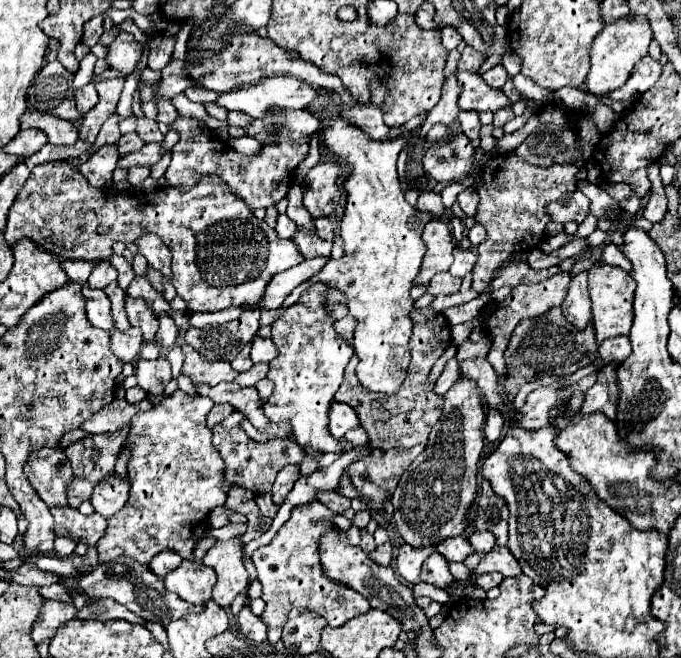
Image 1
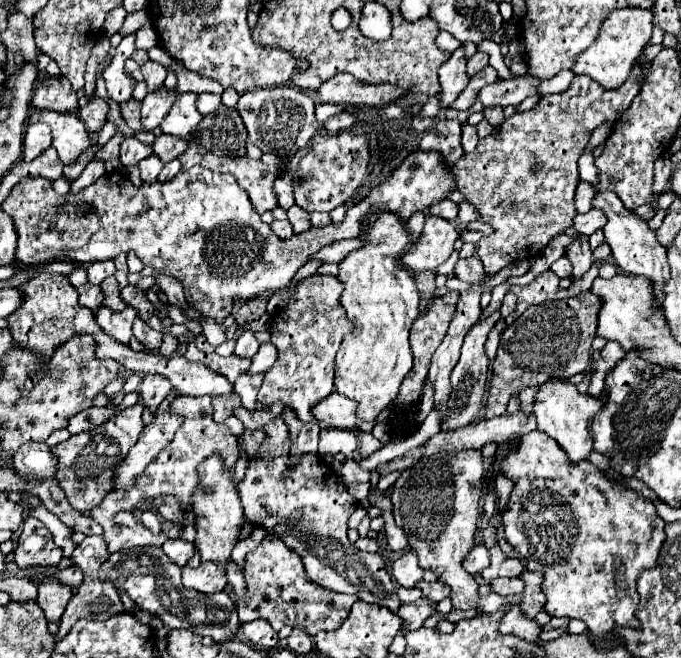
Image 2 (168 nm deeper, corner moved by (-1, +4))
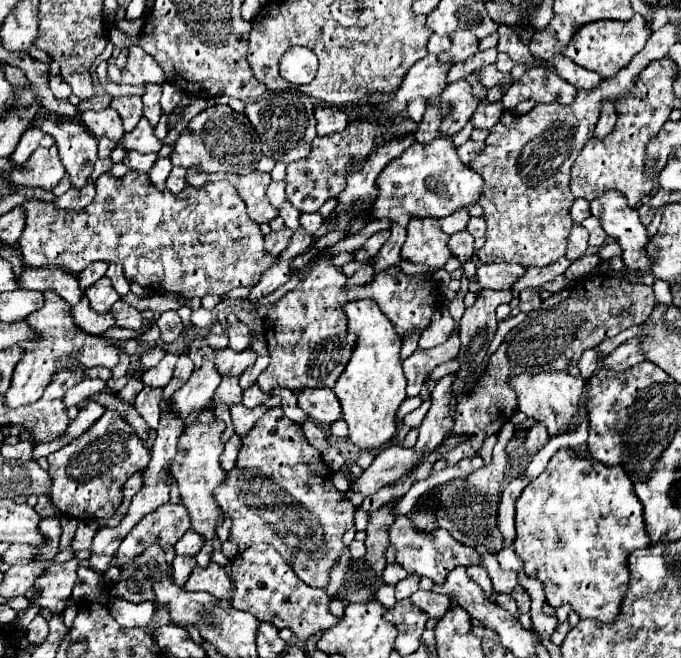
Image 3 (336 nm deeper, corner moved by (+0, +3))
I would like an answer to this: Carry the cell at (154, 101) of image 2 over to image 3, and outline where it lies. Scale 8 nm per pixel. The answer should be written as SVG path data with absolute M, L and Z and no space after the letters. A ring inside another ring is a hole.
M141 118L133 132L125 134L121 144L125 150L137 150L137 152L157 152L161 148L159 138L153 134L153 126L147 118Z

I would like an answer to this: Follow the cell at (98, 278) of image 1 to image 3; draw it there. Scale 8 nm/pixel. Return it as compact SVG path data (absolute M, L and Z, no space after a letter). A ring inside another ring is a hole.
M91 262L83 272L77 274L77 276L79 276L79 284L81 284L83 288L89 288L91 284L95 284L99 278L105 276L107 266L109 266L107 262Z

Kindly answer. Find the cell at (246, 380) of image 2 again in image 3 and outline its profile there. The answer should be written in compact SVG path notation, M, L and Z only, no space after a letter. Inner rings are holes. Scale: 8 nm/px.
M257 384L249 386L247 390L243 390L243 404L245 404L247 408L261 406L261 404L265 404L265 400L267 400L267 394L265 394L265 392L261 392Z

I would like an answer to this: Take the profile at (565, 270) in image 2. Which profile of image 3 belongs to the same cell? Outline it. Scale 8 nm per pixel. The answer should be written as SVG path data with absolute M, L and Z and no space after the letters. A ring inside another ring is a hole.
M596 254L584 256L573 262L564 275L569 280L584 276L592 271L599 264L599 262L600 258Z

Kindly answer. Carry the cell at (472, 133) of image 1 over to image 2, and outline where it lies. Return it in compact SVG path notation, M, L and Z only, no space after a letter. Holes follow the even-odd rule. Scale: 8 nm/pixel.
M464 123L464 125L462 125L462 147L464 147L464 153L470 153L476 145L478 145L476 127Z

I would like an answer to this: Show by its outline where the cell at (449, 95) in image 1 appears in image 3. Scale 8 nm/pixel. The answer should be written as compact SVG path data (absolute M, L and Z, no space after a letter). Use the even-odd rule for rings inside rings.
M459 32L459 34L451 36L451 42L453 42L451 52L443 52L443 54L437 56L441 64L465 62L467 58L471 58L477 52L477 42L479 40L475 40L475 36L471 32Z

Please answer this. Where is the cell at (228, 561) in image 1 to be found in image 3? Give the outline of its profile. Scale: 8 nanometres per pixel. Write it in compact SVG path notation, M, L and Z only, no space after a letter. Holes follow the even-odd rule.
M189 416L185 420L185 432L179 438L177 454L171 460L171 474L177 480L177 486L181 492L181 502L187 508L187 512L191 510L191 516L189 516L191 530L201 534L205 540L201 552L194 557L197 565L203 566L203 568L211 562L213 540L217 538L217 526L225 518L225 514L221 512L221 506L215 502L215 496L213 496L213 490L217 486L221 486L227 478L227 472L221 468L221 462L219 462L219 456L223 452L223 442L221 442L223 430L225 430L225 424L221 420L215 420L215 424L199 424L199 422L195 422L195 416Z

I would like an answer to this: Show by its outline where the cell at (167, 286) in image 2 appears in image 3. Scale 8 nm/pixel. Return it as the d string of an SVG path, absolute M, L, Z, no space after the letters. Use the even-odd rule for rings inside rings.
M169 310L169 312L163 312L157 320L157 326L161 328L161 340L163 342L173 342L175 338L179 338L181 330L183 330L183 324L181 324L181 318L175 310Z

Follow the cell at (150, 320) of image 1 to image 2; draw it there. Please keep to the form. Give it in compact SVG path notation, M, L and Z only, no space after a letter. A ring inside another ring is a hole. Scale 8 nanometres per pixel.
M136 319L134 321L134 337L144 345L146 351L158 351L160 343L162 343L162 335L152 331L144 321Z

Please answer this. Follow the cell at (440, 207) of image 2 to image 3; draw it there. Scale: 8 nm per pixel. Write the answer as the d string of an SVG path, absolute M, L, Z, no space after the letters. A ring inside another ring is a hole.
M459 208L459 210L455 210L453 214L449 214L449 216L445 216L445 218L439 218L439 224L441 224L443 232L451 236L451 234L455 234L455 232L465 230L467 220L469 220L467 210L465 210L465 208Z

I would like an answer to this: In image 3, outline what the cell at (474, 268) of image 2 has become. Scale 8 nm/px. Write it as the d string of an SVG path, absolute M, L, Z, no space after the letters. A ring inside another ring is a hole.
M481 264L475 274L475 282L481 288L491 290L509 290L511 284L525 272L523 266L517 264Z

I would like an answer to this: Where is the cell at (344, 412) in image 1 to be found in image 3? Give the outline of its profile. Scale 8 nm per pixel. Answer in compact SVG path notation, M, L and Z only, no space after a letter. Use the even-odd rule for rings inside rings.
M305 388L297 394L297 398L299 406L309 414L309 418L323 426L331 426L335 420L343 418L339 398L331 388Z

